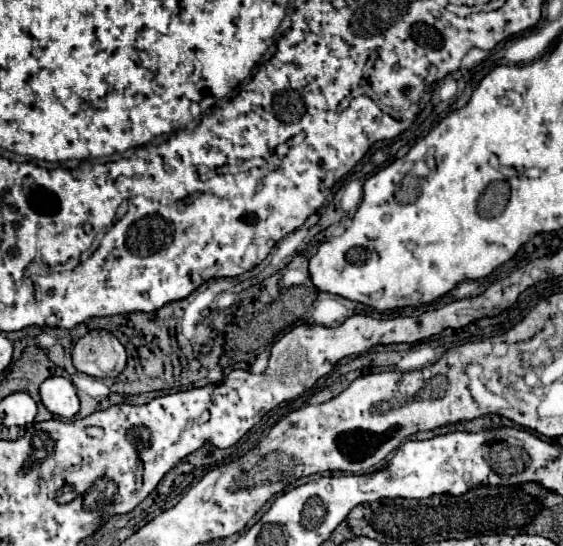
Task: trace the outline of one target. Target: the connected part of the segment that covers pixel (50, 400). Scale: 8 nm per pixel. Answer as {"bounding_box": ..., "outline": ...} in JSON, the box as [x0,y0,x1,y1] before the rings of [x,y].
{"bounding_box":[39,378,79,420],"outline":[[[47,378],[41,384],[39,394],[41,394],[41,402],[51,414],[69,420],[79,412],[77,390],[67,378]]]}

